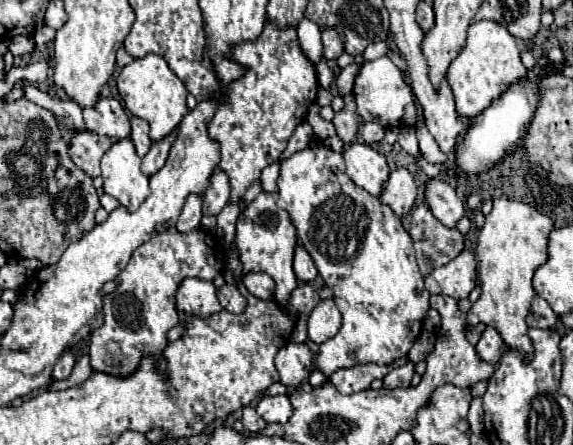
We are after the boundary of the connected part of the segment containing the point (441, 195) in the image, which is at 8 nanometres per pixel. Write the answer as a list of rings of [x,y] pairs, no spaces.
[[[443,180],[427,182],[427,202],[431,206],[433,216],[447,228],[455,228],[465,214],[463,202],[455,194],[455,190]]]

